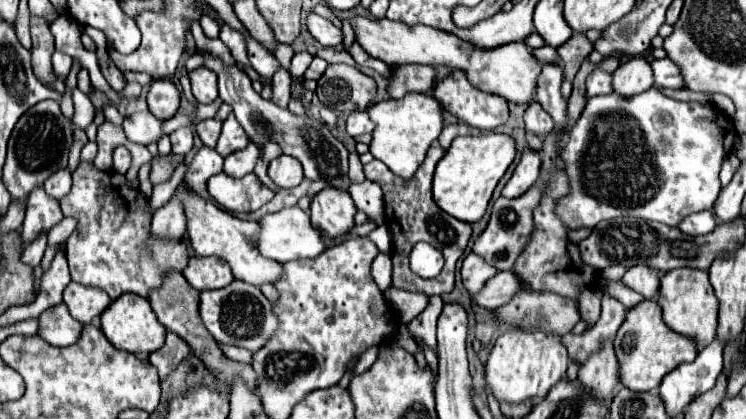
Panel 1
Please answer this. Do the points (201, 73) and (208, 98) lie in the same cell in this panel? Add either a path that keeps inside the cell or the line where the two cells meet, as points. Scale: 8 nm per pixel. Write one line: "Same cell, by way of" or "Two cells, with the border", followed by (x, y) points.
Same cell, by way of (204, 98)

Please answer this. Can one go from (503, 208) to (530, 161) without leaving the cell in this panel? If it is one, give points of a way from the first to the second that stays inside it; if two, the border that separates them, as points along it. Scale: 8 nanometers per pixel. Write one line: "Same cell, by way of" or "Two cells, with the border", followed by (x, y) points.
Two cells, with the border (502, 196), (509, 199), (517, 198), (523, 196), (534, 186), (540, 177), (542, 167), (541, 153)

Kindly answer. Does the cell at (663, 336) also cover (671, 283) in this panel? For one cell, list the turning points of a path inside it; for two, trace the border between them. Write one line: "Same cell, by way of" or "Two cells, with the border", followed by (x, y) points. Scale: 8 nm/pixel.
Two cells, with the border (657, 299), (658, 304), (662, 307), (664, 322), (672, 330), (694, 338), (697, 342), (697, 347), (700, 348)

